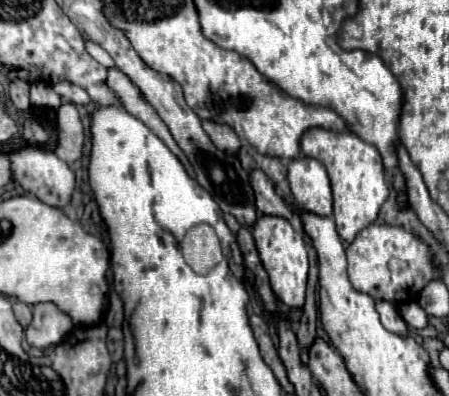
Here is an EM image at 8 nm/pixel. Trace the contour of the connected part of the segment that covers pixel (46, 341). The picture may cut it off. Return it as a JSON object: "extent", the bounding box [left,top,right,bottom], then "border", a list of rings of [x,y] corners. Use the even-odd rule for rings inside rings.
{"extent":[27,303,73,349],"border":[[[37,303],[33,307],[33,321],[27,327],[27,341],[33,347],[45,349],[57,345],[73,329],[71,319],[53,303]]]}

